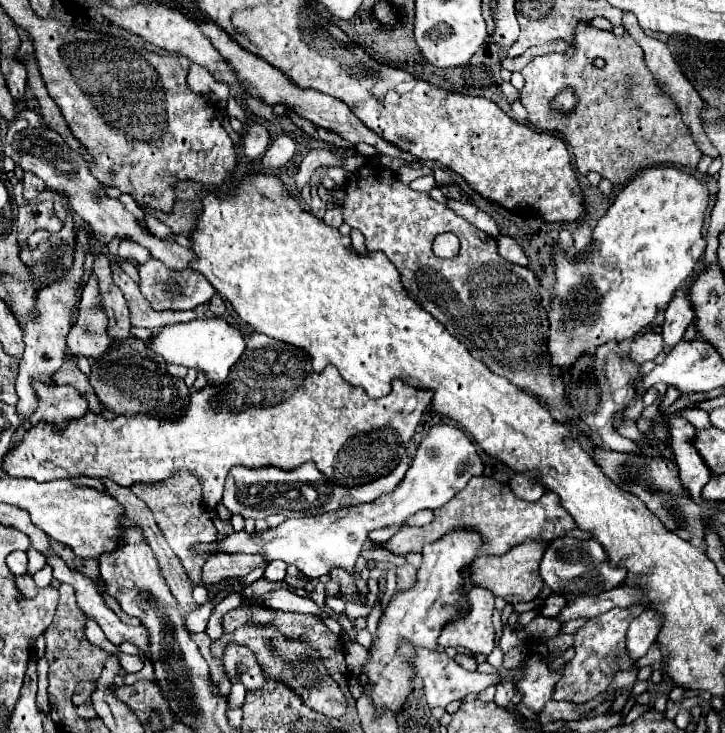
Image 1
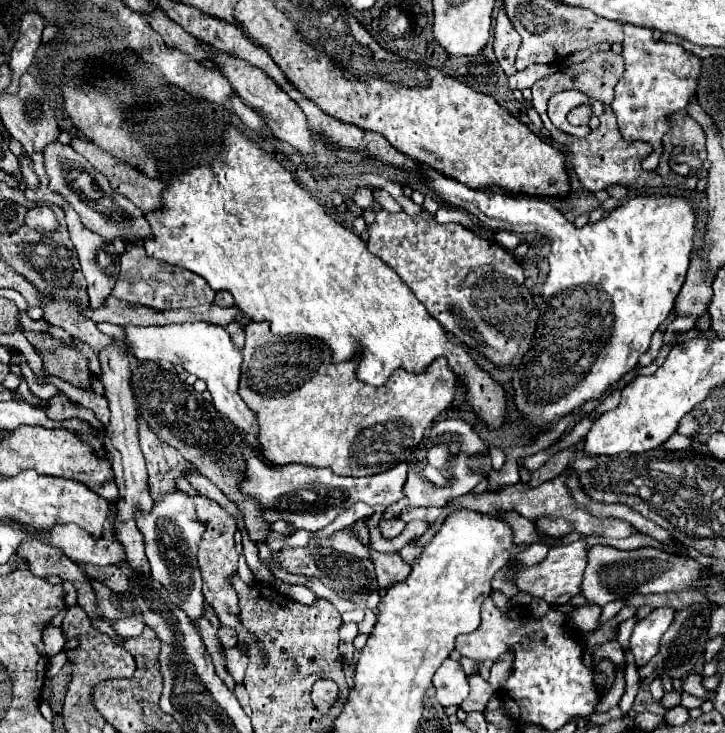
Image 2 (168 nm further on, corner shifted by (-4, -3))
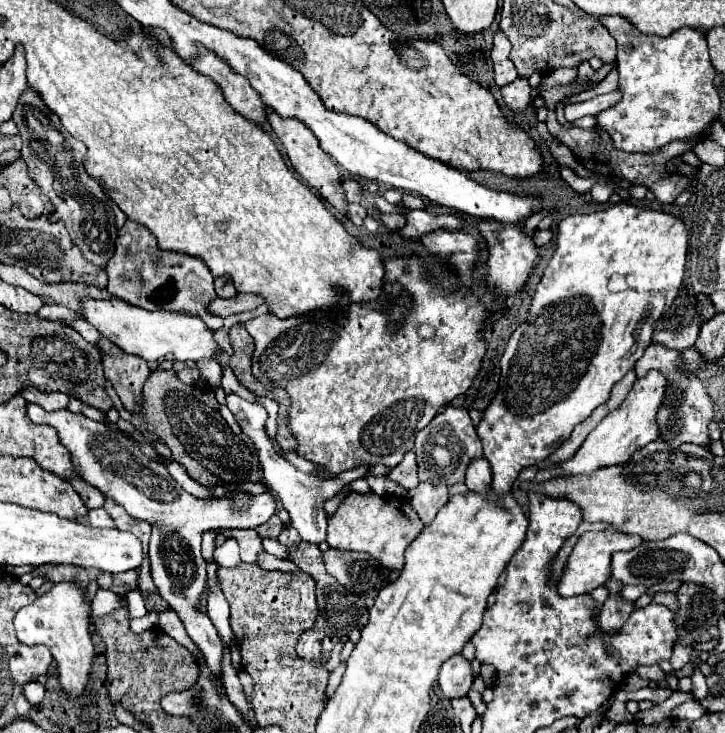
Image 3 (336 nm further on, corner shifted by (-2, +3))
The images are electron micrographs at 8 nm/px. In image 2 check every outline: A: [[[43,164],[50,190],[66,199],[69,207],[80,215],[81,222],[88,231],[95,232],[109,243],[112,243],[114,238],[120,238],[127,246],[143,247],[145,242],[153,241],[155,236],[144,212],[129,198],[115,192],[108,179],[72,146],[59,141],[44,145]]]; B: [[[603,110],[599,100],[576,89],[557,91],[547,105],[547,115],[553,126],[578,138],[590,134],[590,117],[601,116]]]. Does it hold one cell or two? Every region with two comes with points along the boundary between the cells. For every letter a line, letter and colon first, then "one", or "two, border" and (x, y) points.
A: one
B: two, border (592, 115), (586, 104), (580, 104), (566, 116), (567, 121), (574, 125), (587, 123)

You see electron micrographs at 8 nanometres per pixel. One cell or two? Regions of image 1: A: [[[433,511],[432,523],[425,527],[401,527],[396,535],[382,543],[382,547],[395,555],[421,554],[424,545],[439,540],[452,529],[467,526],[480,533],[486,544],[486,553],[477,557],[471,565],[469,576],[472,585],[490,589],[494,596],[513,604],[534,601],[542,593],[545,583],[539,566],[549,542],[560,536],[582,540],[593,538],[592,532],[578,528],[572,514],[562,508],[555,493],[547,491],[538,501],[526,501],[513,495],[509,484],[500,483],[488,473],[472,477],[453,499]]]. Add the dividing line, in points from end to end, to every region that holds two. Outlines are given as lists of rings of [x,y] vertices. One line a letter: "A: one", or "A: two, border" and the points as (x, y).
A: two, border (547, 543), (539, 539), (525, 539), (513, 545), (505, 553), (486, 553)

